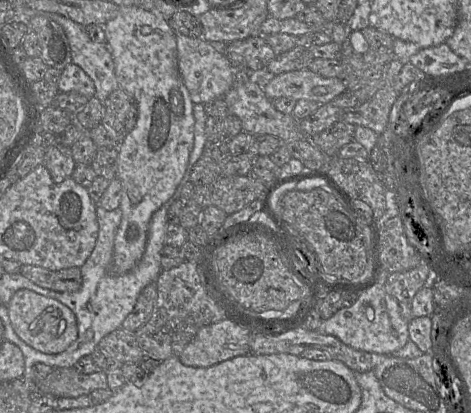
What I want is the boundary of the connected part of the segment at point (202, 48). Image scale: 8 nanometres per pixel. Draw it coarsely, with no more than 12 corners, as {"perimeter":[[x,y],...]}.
{"perimeter":[[175,34],[194,104],[222,96],[242,70],[204,38]]}

